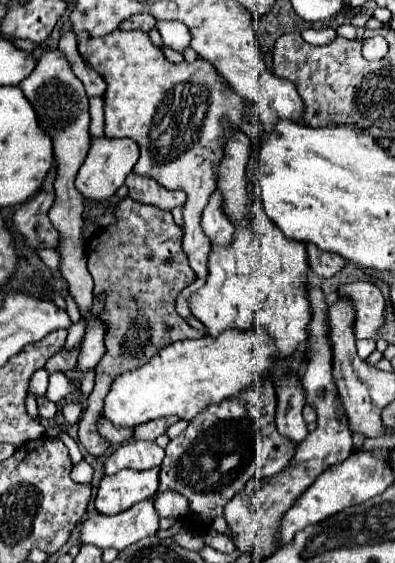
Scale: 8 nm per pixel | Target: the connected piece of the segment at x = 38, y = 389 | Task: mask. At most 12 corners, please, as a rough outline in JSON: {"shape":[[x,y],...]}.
{"shape":[[37,370],[31,380],[27,394],[43,396],[47,392],[49,372]]}

